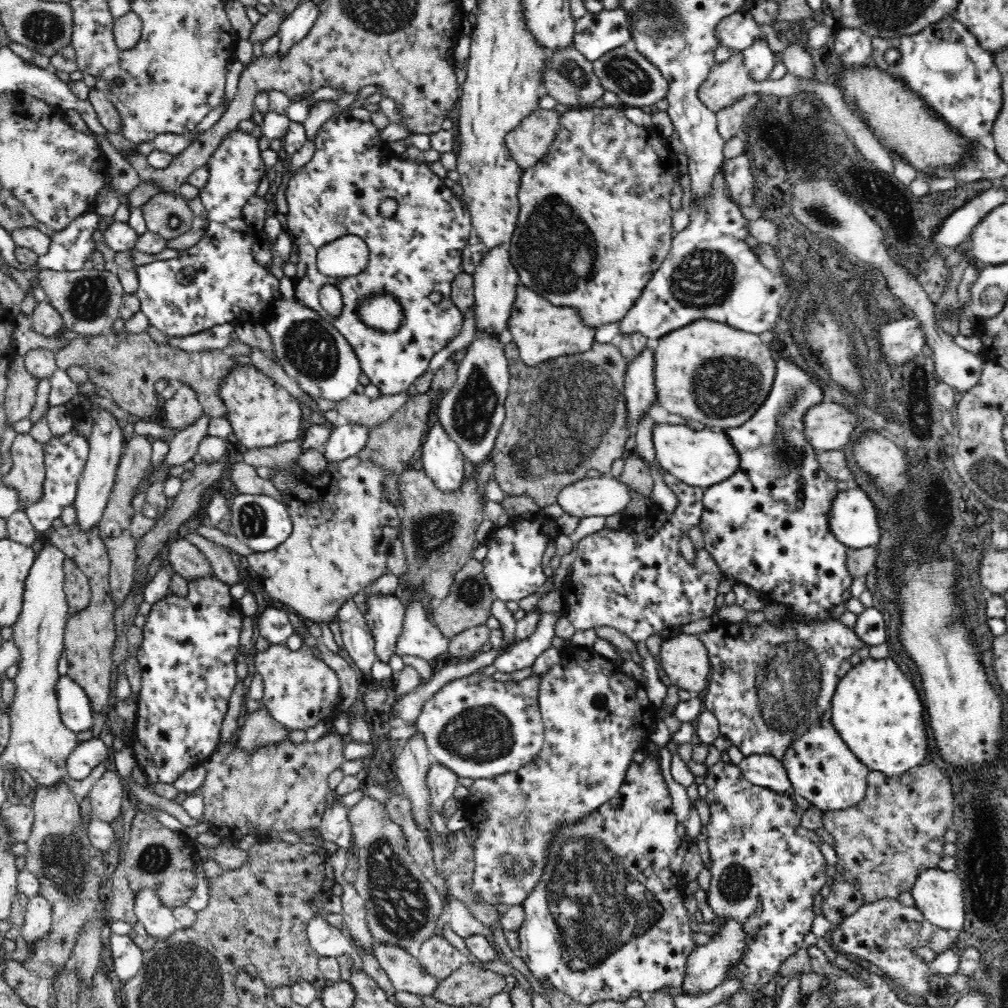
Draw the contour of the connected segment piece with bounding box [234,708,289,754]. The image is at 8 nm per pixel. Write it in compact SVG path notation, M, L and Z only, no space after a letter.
M264 708L244 715L244 724L239 730L238 741L234 746L247 754L262 746L283 742L289 734L285 726L274 720Z

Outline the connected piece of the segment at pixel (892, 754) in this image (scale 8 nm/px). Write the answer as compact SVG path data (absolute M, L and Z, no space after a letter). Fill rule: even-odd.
M855 659L854 665L839 679L831 700L830 721L840 738L869 771L887 776L901 776L914 766L922 764L928 752L928 734L924 716L894 716L910 714L912 686L902 680L896 662L883 659ZM904 696L906 698L900 698Z

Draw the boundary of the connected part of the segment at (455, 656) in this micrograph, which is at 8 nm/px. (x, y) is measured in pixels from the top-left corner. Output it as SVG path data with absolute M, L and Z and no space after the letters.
M486 625L477 626L465 630L449 639L446 646L446 660L466 660L474 652L480 651L482 646L489 642L491 630Z

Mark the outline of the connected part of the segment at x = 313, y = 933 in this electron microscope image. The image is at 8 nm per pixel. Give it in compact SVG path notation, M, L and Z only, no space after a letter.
M333 895L328 902L308 920L306 934L318 956L334 957L352 954L354 947L341 929L332 926L325 917L326 913L339 914L342 911L341 897Z

